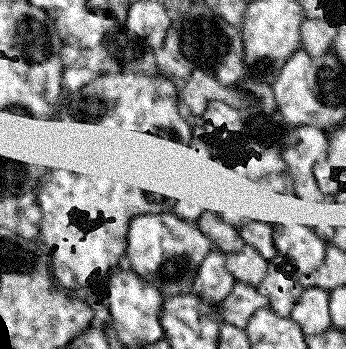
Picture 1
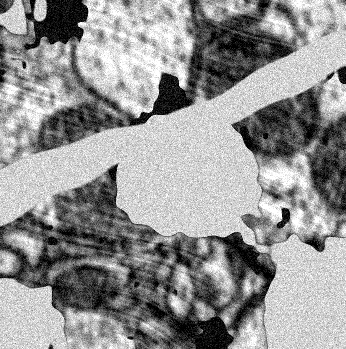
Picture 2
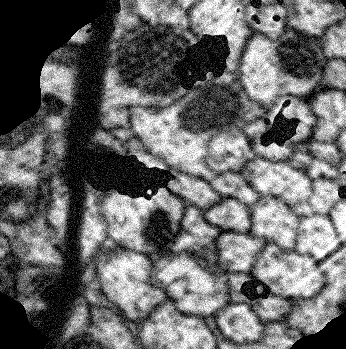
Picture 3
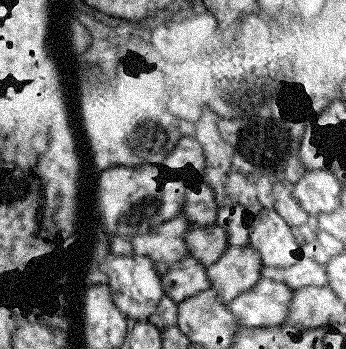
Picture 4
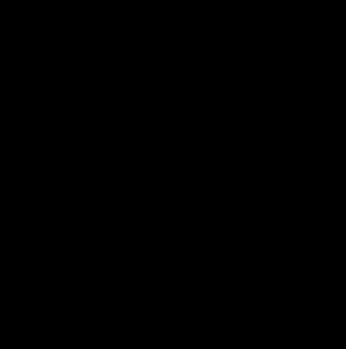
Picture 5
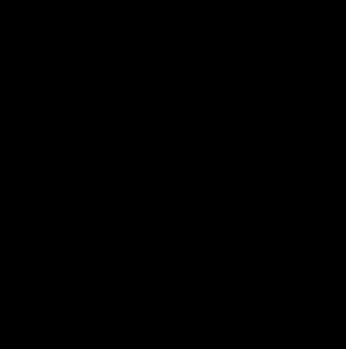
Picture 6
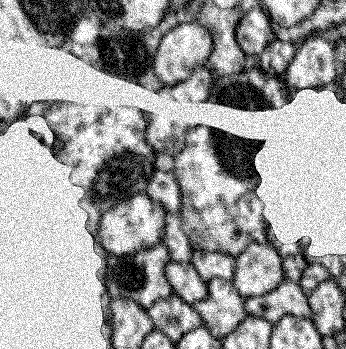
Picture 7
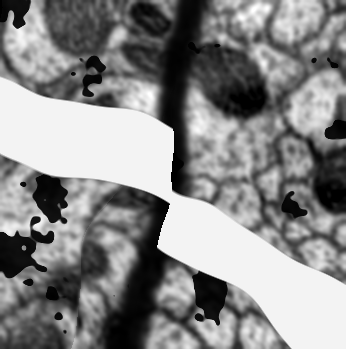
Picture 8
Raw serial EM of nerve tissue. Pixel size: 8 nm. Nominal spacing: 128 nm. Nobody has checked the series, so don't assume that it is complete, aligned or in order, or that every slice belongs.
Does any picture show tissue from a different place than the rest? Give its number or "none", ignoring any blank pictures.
2

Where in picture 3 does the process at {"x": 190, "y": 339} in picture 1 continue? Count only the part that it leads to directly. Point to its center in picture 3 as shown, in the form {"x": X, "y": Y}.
{"x": 196, "y": 303}

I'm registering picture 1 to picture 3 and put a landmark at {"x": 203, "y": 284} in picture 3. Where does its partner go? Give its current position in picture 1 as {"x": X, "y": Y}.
{"x": 199, "y": 334}

